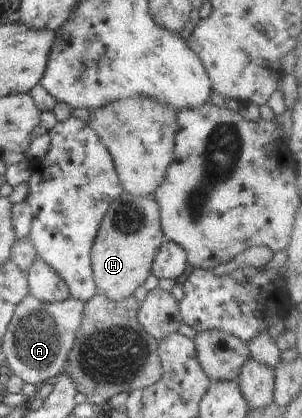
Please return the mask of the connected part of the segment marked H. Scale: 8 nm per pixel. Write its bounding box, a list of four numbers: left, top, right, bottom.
[91,192,165,301]

